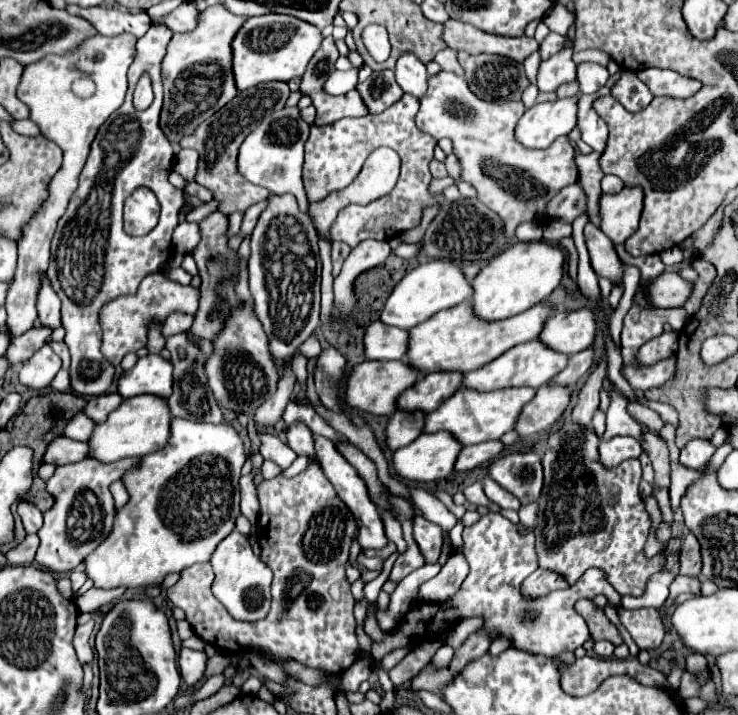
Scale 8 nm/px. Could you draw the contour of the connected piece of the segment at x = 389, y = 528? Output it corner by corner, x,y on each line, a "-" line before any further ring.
382,513
382,521
384,521
384,531
386,531
386,537
396,543
398,547
398,553
404,553
406,551
406,541
402,537
402,527
400,523
392,517
392,513

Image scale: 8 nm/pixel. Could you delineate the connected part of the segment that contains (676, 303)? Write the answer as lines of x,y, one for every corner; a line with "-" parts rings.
664,271
648,289
648,295
654,303
654,307
660,309
674,309
674,307
684,307
692,293
694,283
680,277
676,271

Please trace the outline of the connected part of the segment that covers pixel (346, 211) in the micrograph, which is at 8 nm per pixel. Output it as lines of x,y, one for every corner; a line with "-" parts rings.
404,95
396,105
388,107
384,113
378,115
366,115
360,119
340,119
332,125
312,125
310,137
306,141
306,159
304,159
304,171
302,181
306,189
306,197
310,203
320,203
324,197
328,197
334,191
342,191
352,183
356,173
360,173
366,157
378,149
380,145
392,147
400,155
400,179
398,185
382,199
372,201
370,205
346,205
340,209
336,221
330,229
332,241
344,241
350,247
356,247
358,243
366,239
386,241
402,231
414,229
422,221
422,209
426,205
444,205
442,195
430,193
430,181
432,175
428,171
428,163
434,159
432,151
436,145
436,139
422,133
414,117
418,113
418,99
412,95

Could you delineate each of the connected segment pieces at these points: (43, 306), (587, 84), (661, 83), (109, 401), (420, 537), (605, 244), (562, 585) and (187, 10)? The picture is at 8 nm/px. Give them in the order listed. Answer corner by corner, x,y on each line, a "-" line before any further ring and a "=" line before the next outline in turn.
42,273
42,283
36,297
36,309
38,309
38,319
42,325
48,325
50,329
60,327
60,299
54,293
46,273
=
582,63
578,65
578,81
580,81
580,93
592,95
598,89
602,89
608,81
608,69
596,63
=
644,69
644,71
638,71
638,77
640,81
648,85
648,89
656,97
666,95
666,97
676,97
676,99
688,99
700,89
698,81
688,79
670,69
=
104,393
104,395
98,395
98,397
92,397
84,409
84,413
94,419
96,423
100,421
106,421
108,419
108,413
116,411
116,407
122,405
122,397
118,393
=
416,515
414,517
414,539
424,555
424,559
428,563
438,561
440,557
440,549
442,549
442,529
430,521
426,521
424,517
=
592,223
586,225
584,237
586,237
586,247
588,247
590,261
592,261
596,275
608,277
610,281
622,279
624,265
620,263
620,259
614,251
614,243
606,235
602,235
600,229
596,229
=
536,569
522,585
522,593
526,597
540,597
544,593
550,593
554,589
566,589
568,581
560,577
560,573
552,573
550,569
=
184,1
178,9
174,9
172,13
168,13
162,19
152,19
152,25
168,25
170,31
180,33
180,31
190,31
196,27
196,5
194,1

